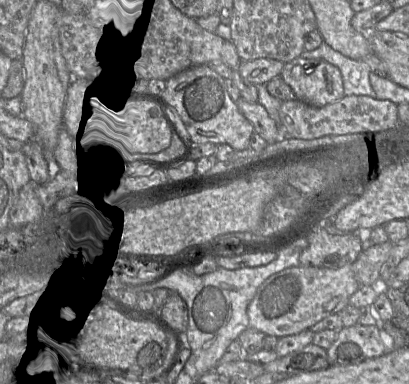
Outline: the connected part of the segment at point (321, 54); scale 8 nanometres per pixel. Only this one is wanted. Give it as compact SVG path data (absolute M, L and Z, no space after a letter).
M325 42L312 51L304 50L301 56L308 59L323 59L338 67L342 74L346 96L364 95L377 98L377 94L370 84L370 67L363 60L351 59Z

